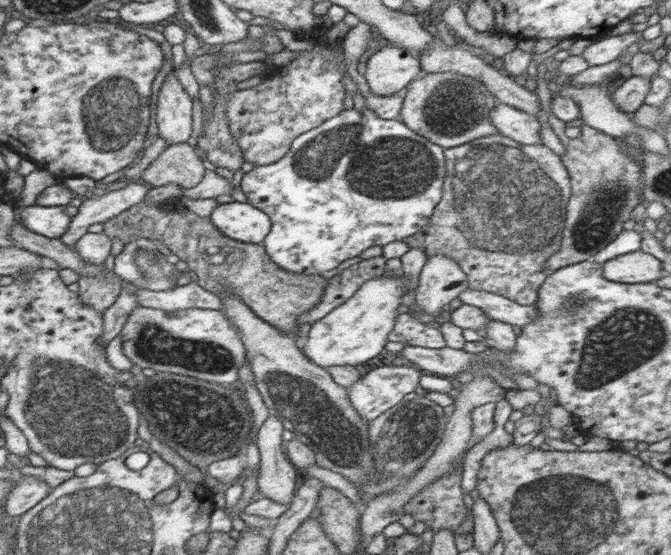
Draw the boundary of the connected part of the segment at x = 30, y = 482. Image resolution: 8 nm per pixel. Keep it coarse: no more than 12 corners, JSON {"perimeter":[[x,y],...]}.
{"perimeter":[[22,476],[6,498],[6,514],[16,519],[53,488]]}

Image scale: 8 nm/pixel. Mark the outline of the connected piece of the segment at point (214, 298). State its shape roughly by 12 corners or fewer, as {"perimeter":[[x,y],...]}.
{"perimeter":[[198,283],[137,290],[137,301],[165,312],[221,310],[218,295]]}

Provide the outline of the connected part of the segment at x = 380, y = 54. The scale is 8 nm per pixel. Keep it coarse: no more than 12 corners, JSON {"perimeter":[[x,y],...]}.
{"perimeter":[[392,44],[361,78],[376,95],[400,92],[423,73],[413,53]]}

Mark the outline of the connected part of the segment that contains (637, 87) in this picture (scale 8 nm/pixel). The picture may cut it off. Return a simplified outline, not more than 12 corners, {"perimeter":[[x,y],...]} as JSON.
{"perimeter":[[632,75],[613,93],[620,112],[636,113],[652,77]]}

